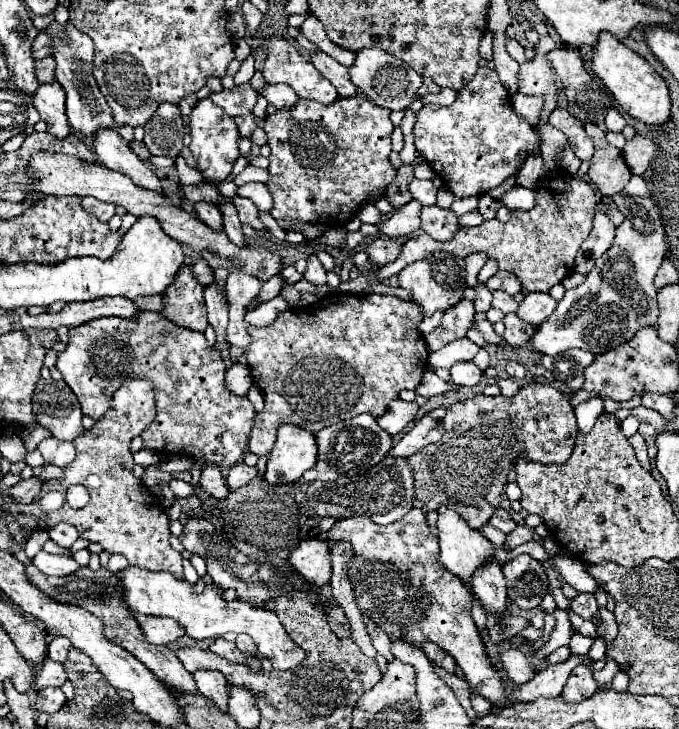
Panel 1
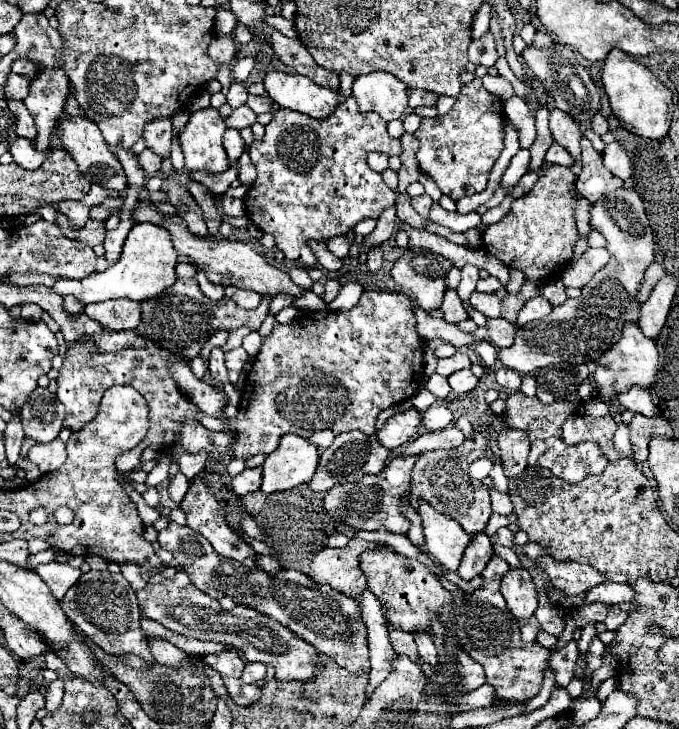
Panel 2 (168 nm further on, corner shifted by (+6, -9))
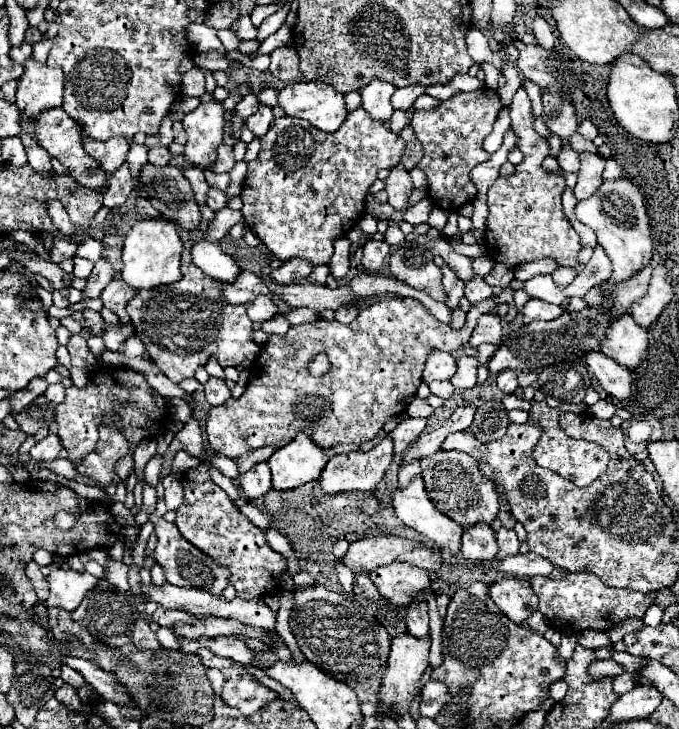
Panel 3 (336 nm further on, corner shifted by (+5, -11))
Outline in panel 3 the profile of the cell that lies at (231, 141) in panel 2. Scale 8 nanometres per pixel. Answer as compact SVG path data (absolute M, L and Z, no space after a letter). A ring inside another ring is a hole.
M221 145L217 149L217 163L213 165L215 173L229 173L235 167L235 155L233 155L233 147L229 145Z

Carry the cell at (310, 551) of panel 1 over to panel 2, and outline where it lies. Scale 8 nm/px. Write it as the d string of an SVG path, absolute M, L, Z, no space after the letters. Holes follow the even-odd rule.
M350 539L342 549L322 549L314 555L310 565L310 577L316 583L332 585L338 593L356 599L356 593L366 587L366 577L360 571L360 555L364 551L376 551L380 545L362 539Z

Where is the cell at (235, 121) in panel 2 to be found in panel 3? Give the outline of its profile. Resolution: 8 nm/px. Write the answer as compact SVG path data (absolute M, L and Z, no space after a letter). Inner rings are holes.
M261 105L261 107L259 107L259 111L257 111L255 115L251 115L251 117L245 121L245 125L253 131L253 135L255 135L255 137L261 137L261 135L265 135L265 133L267 133L267 129L269 129L271 121L273 121L271 107Z

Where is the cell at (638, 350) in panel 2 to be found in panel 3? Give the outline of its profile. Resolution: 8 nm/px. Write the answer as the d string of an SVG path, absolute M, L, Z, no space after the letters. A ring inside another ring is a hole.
M623 315L607 329L607 339L601 343L601 353L627 369L637 369L647 353L647 345L647 331L639 327L631 315Z

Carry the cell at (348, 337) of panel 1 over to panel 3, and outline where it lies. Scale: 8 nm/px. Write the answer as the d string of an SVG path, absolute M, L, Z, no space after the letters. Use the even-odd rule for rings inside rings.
M387 297L385 301L377 301L361 309L357 319L349 325L343 325L337 319L319 319L317 323L295 325L285 335L269 335L267 343L251 365L251 379L245 393L239 399L231 399L229 405L219 405L209 411L207 439L211 449L229 459L237 459L265 445L273 445L279 449L287 445L297 431L303 431L323 451L329 451L337 443L361 445L365 441L371 441L379 433L379 429L383 429L385 421L393 415L399 415L415 397L429 351L441 349L451 353L465 345L475 329L479 315L491 311L493 299L495 297L475 303L471 307L471 313L467 313L467 323L461 331L455 331L449 325L437 321L419 301L411 297ZM321 351L329 353L331 371L323 377L311 377L307 371L307 363L315 353Z

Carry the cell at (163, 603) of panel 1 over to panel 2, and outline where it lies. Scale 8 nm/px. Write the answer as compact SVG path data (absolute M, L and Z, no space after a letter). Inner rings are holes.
M178 571L174 577L166 579L162 575L154 575L144 589L138 591L138 601L142 611L148 619L164 625L166 629L182 635L196 637L200 641L216 641L236 647L246 655L246 659L260 661L272 665L276 669L278 681L302 681L308 683L310 679L320 675L320 661L318 651L292 633L288 627L280 625L278 621L258 613L256 609L236 605L234 609L226 611L222 605L208 597L204 591L196 589L184 571Z

